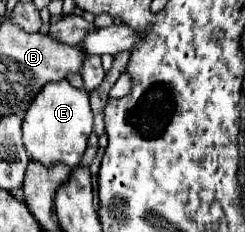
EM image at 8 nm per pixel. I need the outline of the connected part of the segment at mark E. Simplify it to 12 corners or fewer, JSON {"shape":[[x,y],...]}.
{"shape":[[45,85],[23,119],[31,159],[79,165],[93,131],[89,95]]}

